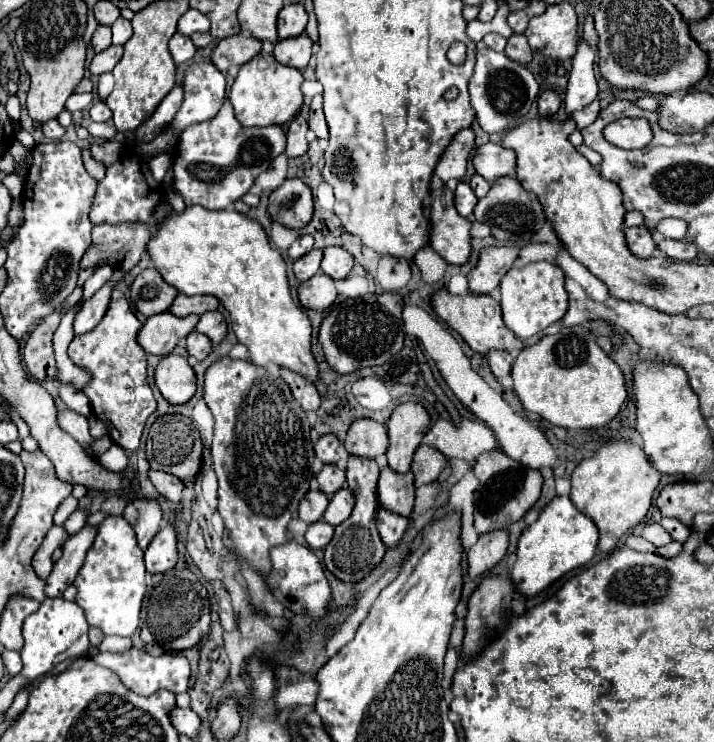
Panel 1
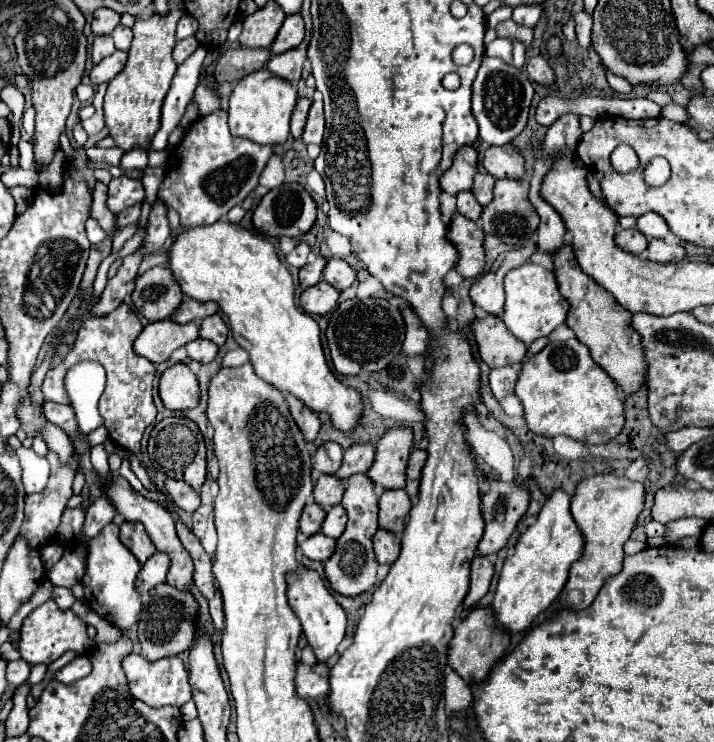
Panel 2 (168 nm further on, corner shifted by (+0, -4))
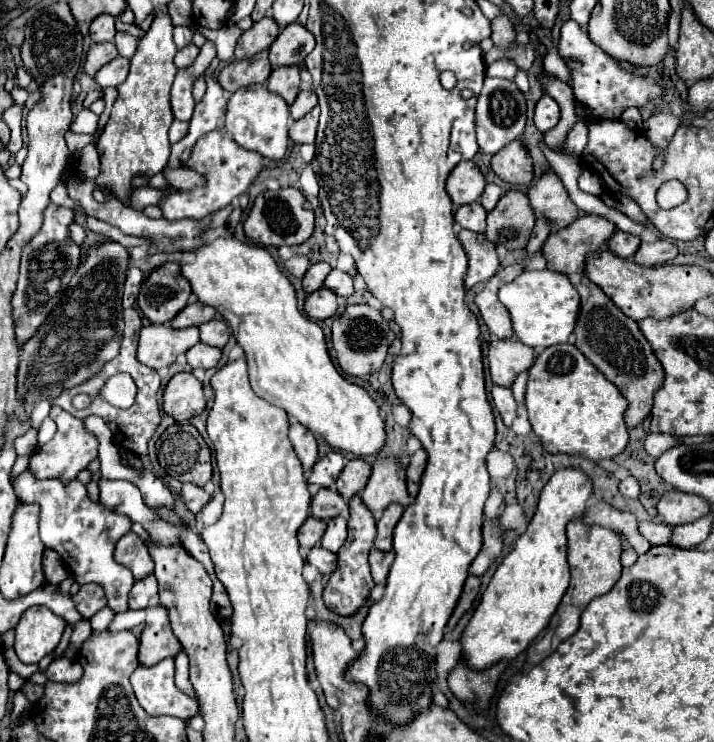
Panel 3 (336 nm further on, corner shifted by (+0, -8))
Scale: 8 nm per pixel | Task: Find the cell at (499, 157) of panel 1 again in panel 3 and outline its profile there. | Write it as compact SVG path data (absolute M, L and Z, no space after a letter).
M513 140L507 148L501 148L501 152L491 158L491 168L509 184L527 186L533 180L533 162L521 140Z

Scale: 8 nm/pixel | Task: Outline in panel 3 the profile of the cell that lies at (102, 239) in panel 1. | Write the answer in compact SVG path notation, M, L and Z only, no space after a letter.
M143 186L143 188L137 188L133 192L133 200L131 200L131 208L137 208L137 210L143 210L145 206L149 204L159 204L159 200L163 200L163 196L167 196L167 190L165 188L149 188L149 186Z

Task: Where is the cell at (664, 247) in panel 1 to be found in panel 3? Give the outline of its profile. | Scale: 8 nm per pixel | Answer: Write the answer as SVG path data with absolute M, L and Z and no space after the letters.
M657 240L657 242L641 242L641 246L635 252L635 262L641 266L657 266L673 260L677 256L677 246L669 240Z

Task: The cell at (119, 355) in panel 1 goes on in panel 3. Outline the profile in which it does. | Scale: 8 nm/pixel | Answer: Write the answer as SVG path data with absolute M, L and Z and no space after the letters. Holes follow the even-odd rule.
M133 308L125 310L125 336L123 336L123 344L121 344L119 356L113 358L109 364L105 364L105 368L103 368L97 376L93 376L91 380L87 380L85 384L77 386L77 388L71 388L69 392L63 392L63 394L61 394L57 400L53 400L51 404L53 404L53 406L61 406L63 410L67 410L69 414L79 416L79 418L87 418L87 416L91 416L91 414L101 416L101 418L107 422L107 426L111 428L113 440L115 440L115 444L117 444L121 450L133 452L135 456L145 456L145 454L147 454L147 444L149 444L151 436L155 434L157 426L161 424L161 412L159 412L159 406L157 406L157 390L159 390L159 386L161 386L161 378L159 378L159 374L157 374L153 368L141 364L141 362L137 360L137 356L135 356L137 340L139 340L139 330L141 330L141 318L139 318L137 310L133 310ZM119 372L131 374L131 378L133 378L135 384L137 384L135 404L133 404L131 408L127 408L127 410L119 410L119 408L111 406L109 402L105 402L105 400L99 396L99 390L101 390L101 386L105 384L105 380L111 378L113 374L119 374ZM81 392L93 396L93 404L87 406L87 408L83 408L83 410L75 410L73 404L71 404L71 400L73 400L75 394L81 394Z

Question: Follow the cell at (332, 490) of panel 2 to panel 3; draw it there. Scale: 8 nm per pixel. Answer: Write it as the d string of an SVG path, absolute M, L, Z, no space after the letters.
M321 488L311 500L311 516L317 520L329 520L339 516L347 508L347 502L335 488Z

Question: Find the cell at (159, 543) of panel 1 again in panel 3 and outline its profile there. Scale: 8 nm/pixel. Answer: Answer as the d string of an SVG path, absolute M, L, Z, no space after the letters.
M147 576L145 580L137 580L129 592L129 608L131 610L139 610L139 608L147 608L149 602L153 602L153 598L157 596L157 580L155 576Z

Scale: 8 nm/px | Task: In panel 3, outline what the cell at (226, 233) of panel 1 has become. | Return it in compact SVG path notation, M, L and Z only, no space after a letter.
M217 238L195 250L197 258L191 264L183 264L181 270L193 286L193 294L199 302L213 306L223 320L233 328L235 340L243 346L247 364L249 364L249 380L253 392L267 400L273 406L283 408L291 418L303 424L313 434L321 436L331 448L339 452L349 452L357 458L377 456L385 446L385 420L379 412L375 400L367 394L365 388L351 384L345 380L337 368L333 366L323 330L309 318L305 318L297 308L295 288L289 278L279 270L271 254L257 244L239 242L235 238Z

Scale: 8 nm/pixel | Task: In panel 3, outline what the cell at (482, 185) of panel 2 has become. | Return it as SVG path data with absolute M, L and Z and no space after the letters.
M487 184L487 186L485 186L485 192L483 192L483 196L481 196L481 206L483 206L487 212L491 212L491 210L495 208L495 204L499 202L501 194L503 194L503 190L501 190L497 184Z

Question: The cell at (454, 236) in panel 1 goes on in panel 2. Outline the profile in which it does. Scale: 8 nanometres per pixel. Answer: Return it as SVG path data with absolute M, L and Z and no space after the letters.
M459 212L453 214L451 226L447 230L447 240L457 248L459 258L455 270L463 278L475 278L485 268L485 252L483 252L483 230L477 222L467 220Z

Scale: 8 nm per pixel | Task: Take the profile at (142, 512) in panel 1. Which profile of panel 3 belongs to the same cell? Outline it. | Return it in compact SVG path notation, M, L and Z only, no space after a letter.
M129 532L125 538L117 542L115 560L129 568L135 580L153 574L153 560L149 556L149 550L143 546L141 538L135 532Z

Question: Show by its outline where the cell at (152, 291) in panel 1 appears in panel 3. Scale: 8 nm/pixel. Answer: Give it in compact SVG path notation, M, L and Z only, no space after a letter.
M165 262L145 278L137 304L153 324L163 324L187 306L191 294L193 290L181 274L181 264Z

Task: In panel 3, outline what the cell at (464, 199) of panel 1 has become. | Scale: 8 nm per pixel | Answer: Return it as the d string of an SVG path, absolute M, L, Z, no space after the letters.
M479 202L465 204L465 206L457 206L455 208L455 222L461 228L473 230L477 234L483 234L485 232L485 216L487 216L487 212L483 210L483 206Z

